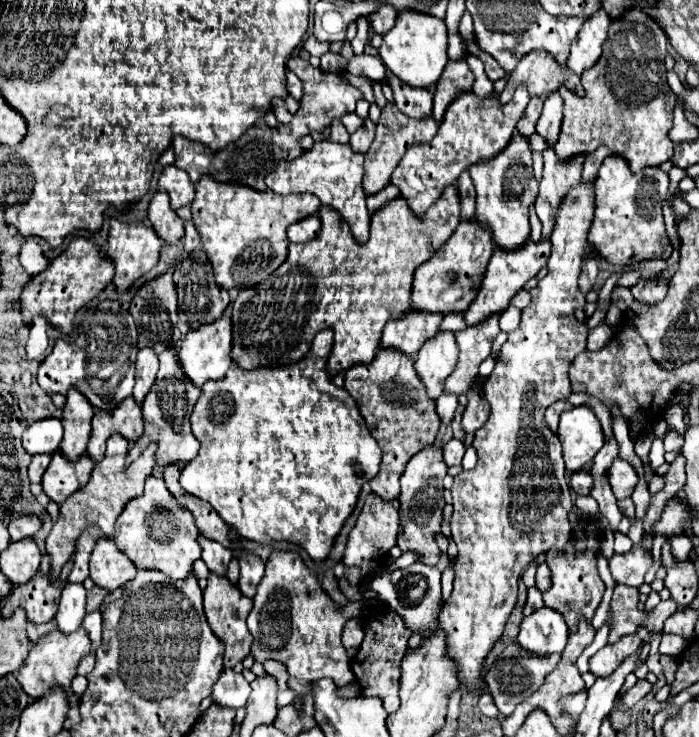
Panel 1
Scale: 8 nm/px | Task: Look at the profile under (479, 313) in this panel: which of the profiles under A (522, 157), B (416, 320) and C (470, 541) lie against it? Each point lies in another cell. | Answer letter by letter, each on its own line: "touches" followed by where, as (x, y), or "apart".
A: touches (513, 249)
B: apart
C: touches (550, 251)

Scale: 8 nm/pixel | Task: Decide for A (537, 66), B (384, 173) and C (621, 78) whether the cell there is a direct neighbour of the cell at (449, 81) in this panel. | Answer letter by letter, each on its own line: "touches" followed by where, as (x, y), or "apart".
A: apart
B: touches (434, 119)
C: apart

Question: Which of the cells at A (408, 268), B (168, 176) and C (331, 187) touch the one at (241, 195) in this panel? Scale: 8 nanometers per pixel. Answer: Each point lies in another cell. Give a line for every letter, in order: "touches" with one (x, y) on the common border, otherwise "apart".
A: touches (272, 272)
B: touches (194, 194)
C: touches (297, 193)

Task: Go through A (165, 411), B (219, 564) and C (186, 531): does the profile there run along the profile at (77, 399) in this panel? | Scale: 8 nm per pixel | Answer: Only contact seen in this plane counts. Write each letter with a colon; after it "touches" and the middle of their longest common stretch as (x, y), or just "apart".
A: apart
B: apart
C: apart

